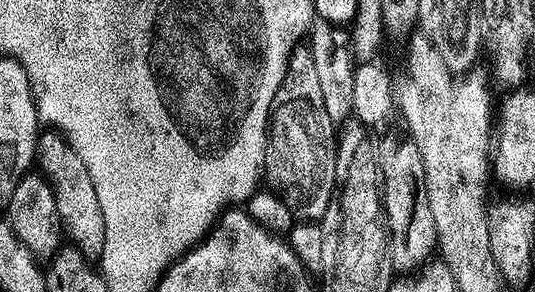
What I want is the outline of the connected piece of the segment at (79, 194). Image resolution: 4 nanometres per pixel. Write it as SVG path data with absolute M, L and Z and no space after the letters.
M54 130L40 131L35 158L38 171L51 184L53 198L57 198L57 214L63 219L66 239L89 258L102 256L105 250L105 218L101 215L101 202L97 202L97 190L93 186L93 178L89 178L89 170L85 170L85 162L81 162L63 134Z

